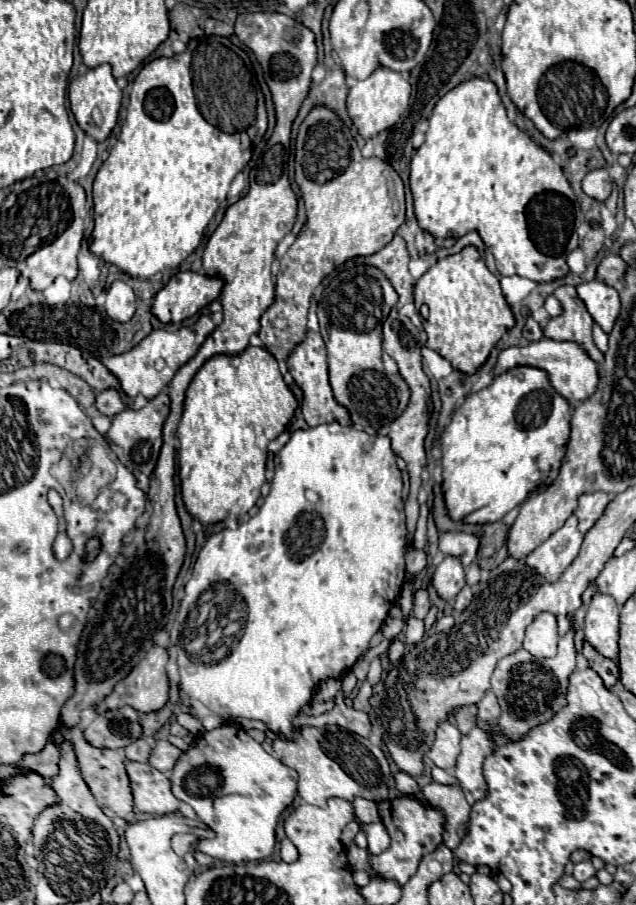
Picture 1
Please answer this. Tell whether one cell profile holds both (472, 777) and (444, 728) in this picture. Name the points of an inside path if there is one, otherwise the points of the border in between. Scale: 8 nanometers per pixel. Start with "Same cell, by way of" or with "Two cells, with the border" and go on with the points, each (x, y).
Two cells, with the border (453, 772), (456, 766), (457, 756), (459, 756), (459, 754), (461, 753), (460, 741), (462, 735)

